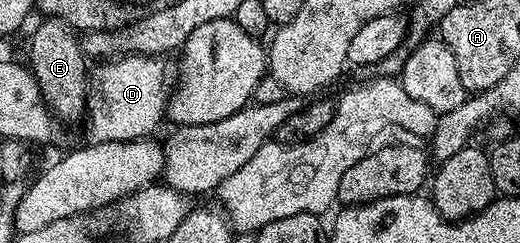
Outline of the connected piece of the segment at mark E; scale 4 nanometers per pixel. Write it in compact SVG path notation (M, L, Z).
M50 16L31 34L31 62L29 69L34 74L43 93L43 101L47 103L52 115L64 123L75 122L87 112L87 96L89 93L89 66L85 46L75 39L76 31L61 18Z

